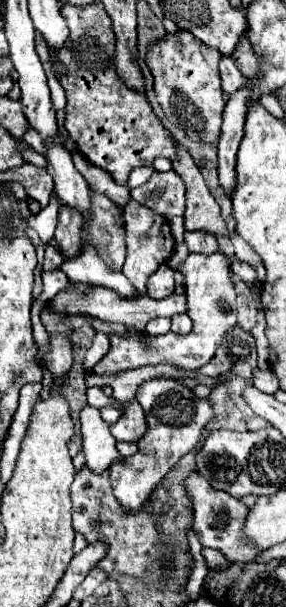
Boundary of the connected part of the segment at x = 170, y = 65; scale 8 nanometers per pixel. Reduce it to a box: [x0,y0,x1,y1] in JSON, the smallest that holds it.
[146,31,226,143]

